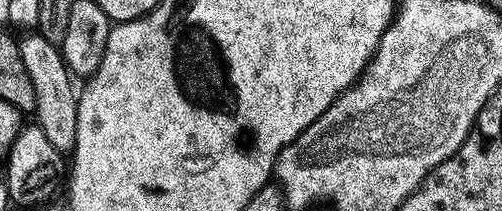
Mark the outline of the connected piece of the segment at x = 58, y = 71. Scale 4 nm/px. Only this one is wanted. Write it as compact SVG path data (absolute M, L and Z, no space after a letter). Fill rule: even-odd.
M38 30L20 35L18 41L21 59L25 61L25 70L33 82L34 123L38 124L41 130L45 130L45 138L49 138L52 146L57 146L57 150L61 153L70 154L75 151L77 142L79 98L76 81L63 60L60 45L47 41Z

